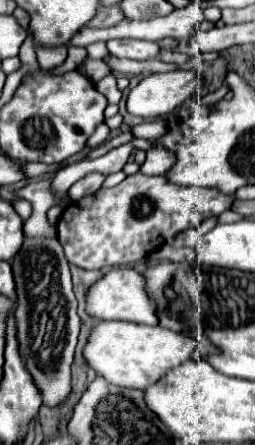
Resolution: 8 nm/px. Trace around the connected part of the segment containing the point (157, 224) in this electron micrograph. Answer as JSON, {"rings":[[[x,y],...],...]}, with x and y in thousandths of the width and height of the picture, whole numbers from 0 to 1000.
{"rings":[[[525,391],[494,396],[463,418],[447,422],[392,422],[376,436],[322,445],[298,467],[290,454],[251,472],[235,503],[220,503],[235,548],[251,557],[251,571],[275,593],[298,593],[329,607],[392,607],[392,602],[439,602],[439,598],[486,598],[525,593],[557,584],[573,571],[627,557],[651,539],[675,539],[667,530],[690,530],[714,517],[769,512],[784,499],[816,485],[855,485],[878,472],[902,472],[918,458],[918,440],[886,440],[863,427],[839,422],[745,422],[745,418],[690,418],[651,396],[573,396],[573,391]]]}

